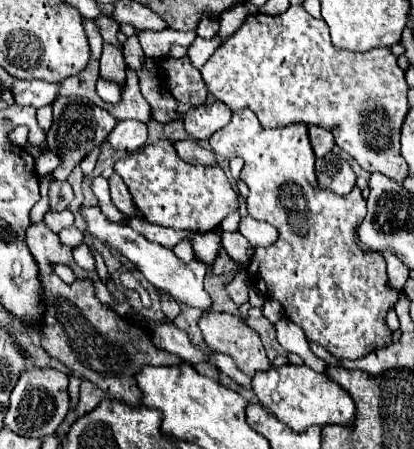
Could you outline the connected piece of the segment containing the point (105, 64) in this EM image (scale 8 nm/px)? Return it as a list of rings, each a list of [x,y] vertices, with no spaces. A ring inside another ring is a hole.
[[[104,43],[104,53],[100,59],[100,75],[118,83],[120,87],[126,85],[126,63],[120,49],[116,49],[114,45]]]

